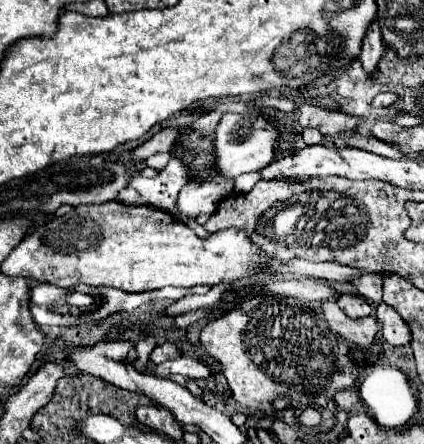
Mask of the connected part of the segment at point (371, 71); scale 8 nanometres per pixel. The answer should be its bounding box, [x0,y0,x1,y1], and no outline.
[360,22,384,76]

